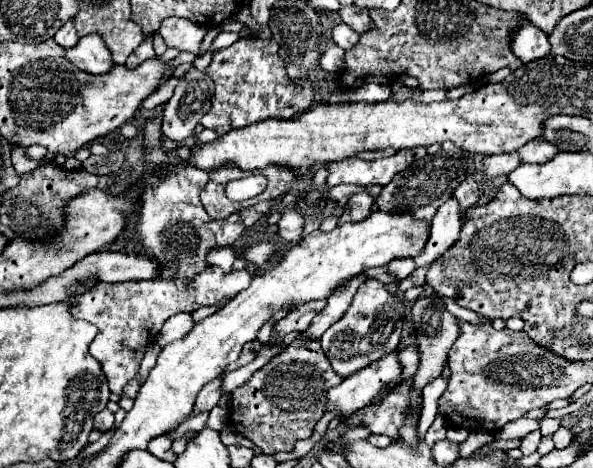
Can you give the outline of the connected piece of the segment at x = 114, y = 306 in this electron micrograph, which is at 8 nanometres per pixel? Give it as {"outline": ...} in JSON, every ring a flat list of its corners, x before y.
{"outline":[[218,267,204,271,192,283,184,281,126,281,126,283,98,283,92,291,86,291,72,307,76,319,86,319,100,329,100,335,90,345,90,355,96,357,104,373,108,375,110,391,120,395,126,383,138,373,146,345,154,341,162,323,180,311,196,311,202,305,220,305,222,299,232,297,250,285,252,277,246,269,224,273]]}

